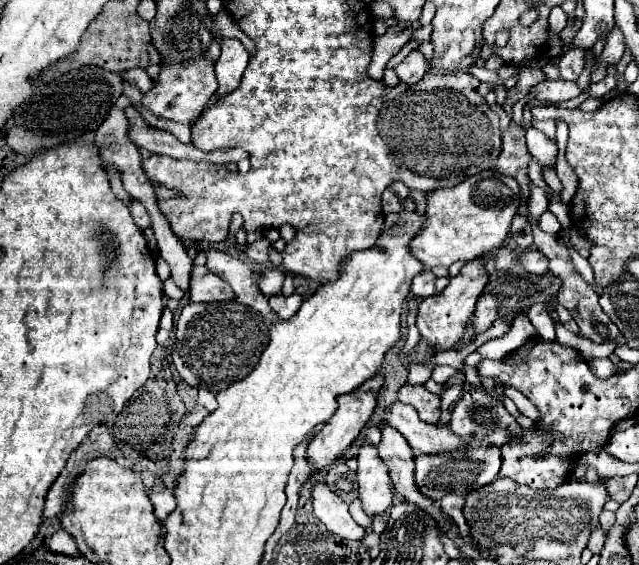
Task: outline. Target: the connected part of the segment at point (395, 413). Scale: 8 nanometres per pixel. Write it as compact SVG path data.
M398 401L384 409L382 419L376 427L398 429L416 455L462 449L462 439L458 439L448 427L436 427L420 421L418 411L412 405L402 405Z

